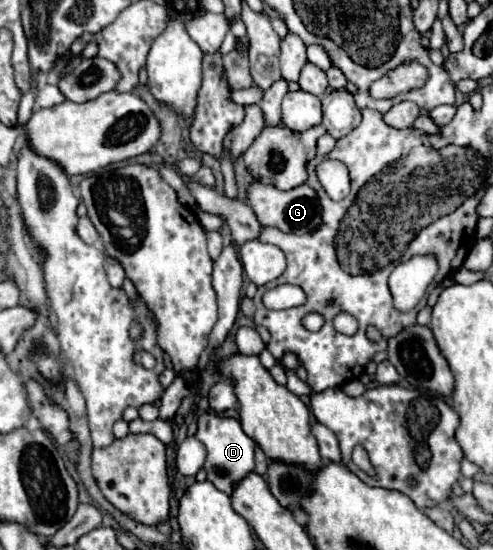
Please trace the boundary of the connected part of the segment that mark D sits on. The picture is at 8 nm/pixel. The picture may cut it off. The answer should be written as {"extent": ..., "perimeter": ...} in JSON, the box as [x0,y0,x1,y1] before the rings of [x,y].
{"extent":[196,413,256,495],"perimeter":[[[204,413],[198,419],[196,439],[202,441],[206,445],[206,449],[208,449],[206,463],[204,463],[206,479],[216,489],[232,495],[232,491],[238,485],[238,481],[242,481],[242,477],[246,477],[246,473],[254,471],[254,449],[256,449],[256,443],[242,431],[242,427],[240,427],[240,423],[236,419],[220,419],[214,413]]]}

